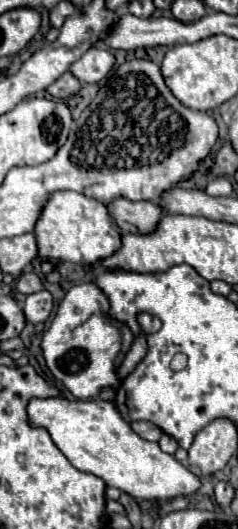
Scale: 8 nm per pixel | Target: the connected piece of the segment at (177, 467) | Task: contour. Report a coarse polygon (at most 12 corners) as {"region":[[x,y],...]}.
{"region":[[36,398],[74,468],[132,498],[190,496],[200,478],[108,400]]}

